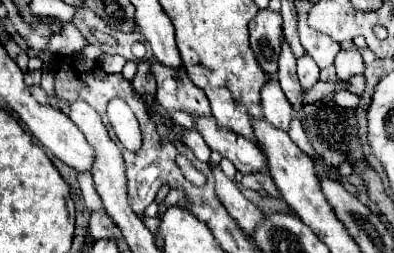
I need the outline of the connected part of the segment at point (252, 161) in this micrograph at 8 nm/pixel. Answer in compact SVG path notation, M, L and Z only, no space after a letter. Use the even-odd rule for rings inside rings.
M194 117L194 121L208 147L212 151L218 151L222 157L230 159L242 175L256 171L268 173L268 163L264 161L264 153L260 153L260 147L254 141L248 141L226 129L218 129L214 117L210 119Z

